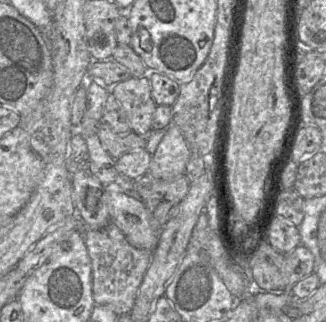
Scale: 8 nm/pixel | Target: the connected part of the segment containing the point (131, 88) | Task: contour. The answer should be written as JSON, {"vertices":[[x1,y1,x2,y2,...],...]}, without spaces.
{"vertices":[[147,76,131,77,110,89,128,120,132,132,146,137,152,130,153,114,157,107,151,96,151,85]]}

